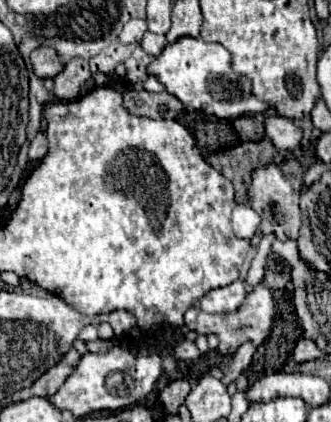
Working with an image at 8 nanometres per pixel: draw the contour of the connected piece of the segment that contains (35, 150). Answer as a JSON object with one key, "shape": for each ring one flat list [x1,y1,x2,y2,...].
{"shape":[[37,133,35,139,31,141,31,147,29,147,29,159,43,159,49,151,49,143,47,143,47,137,43,133]]}

